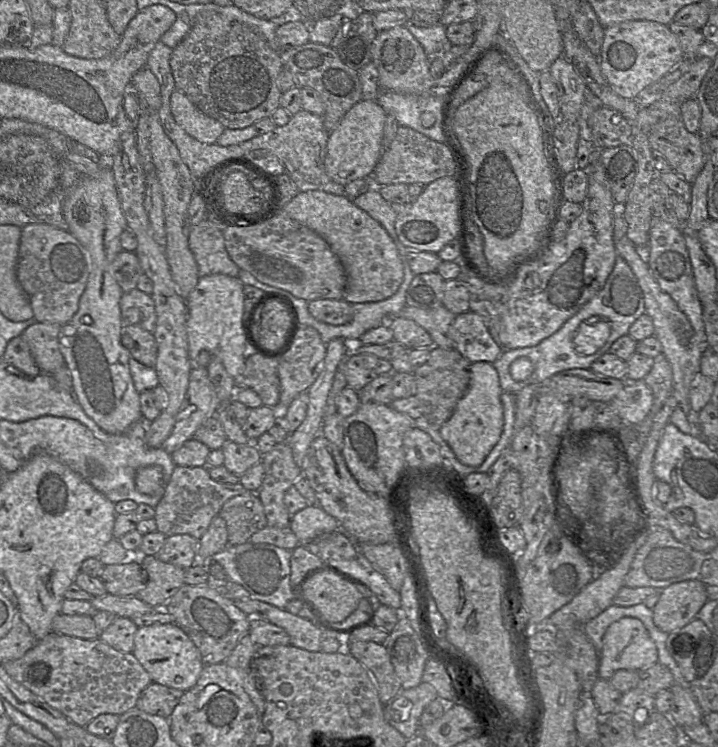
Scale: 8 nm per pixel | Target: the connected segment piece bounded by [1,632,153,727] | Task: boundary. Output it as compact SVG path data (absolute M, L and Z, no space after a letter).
M53 632L37 641L21 658L1 664L13 680L83 727L101 714L122 715L134 708L141 691L153 682L132 653L117 651L98 638L87 640Z

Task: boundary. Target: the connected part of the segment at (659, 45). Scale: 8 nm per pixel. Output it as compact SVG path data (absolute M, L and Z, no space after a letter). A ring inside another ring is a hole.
M626 21L605 29L599 63L601 72L617 95L638 100L643 89L660 80L683 59L684 53L669 25L655 21Z

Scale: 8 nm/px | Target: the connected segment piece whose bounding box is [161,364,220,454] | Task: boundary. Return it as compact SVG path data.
M193 364L184 401L172 432L161 448L171 454L185 441L193 438L196 430L207 419L216 416L219 405L220 400L208 377L207 368Z

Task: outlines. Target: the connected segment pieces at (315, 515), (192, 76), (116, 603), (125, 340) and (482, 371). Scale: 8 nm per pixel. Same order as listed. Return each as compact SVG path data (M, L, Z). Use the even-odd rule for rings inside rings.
M307 505L290 517L289 528L296 535L300 545L307 545L321 534L340 529L339 522L319 505Z
M202 12L191 30L173 48L170 68L175 89L183 93L200 111L219 121L224 128L242 129L270 117L280 106L277 77L282 67L280 53L273 50L253 28L215 12Z
M106 593L100 597L91 597L90 603L94 611L107 611L113 613L116 617L131 618L135 615L143 615L155 610L138 596L121 597Z
M123 325L121 343L129 350L131 357L147 367L155 368L158 347L153 333L136 325Z
M483 361L471 364L469 388L458 402L450 419L439 430L460 463L466 466L480 466L499 441L504 425L502 392L493 364Z

